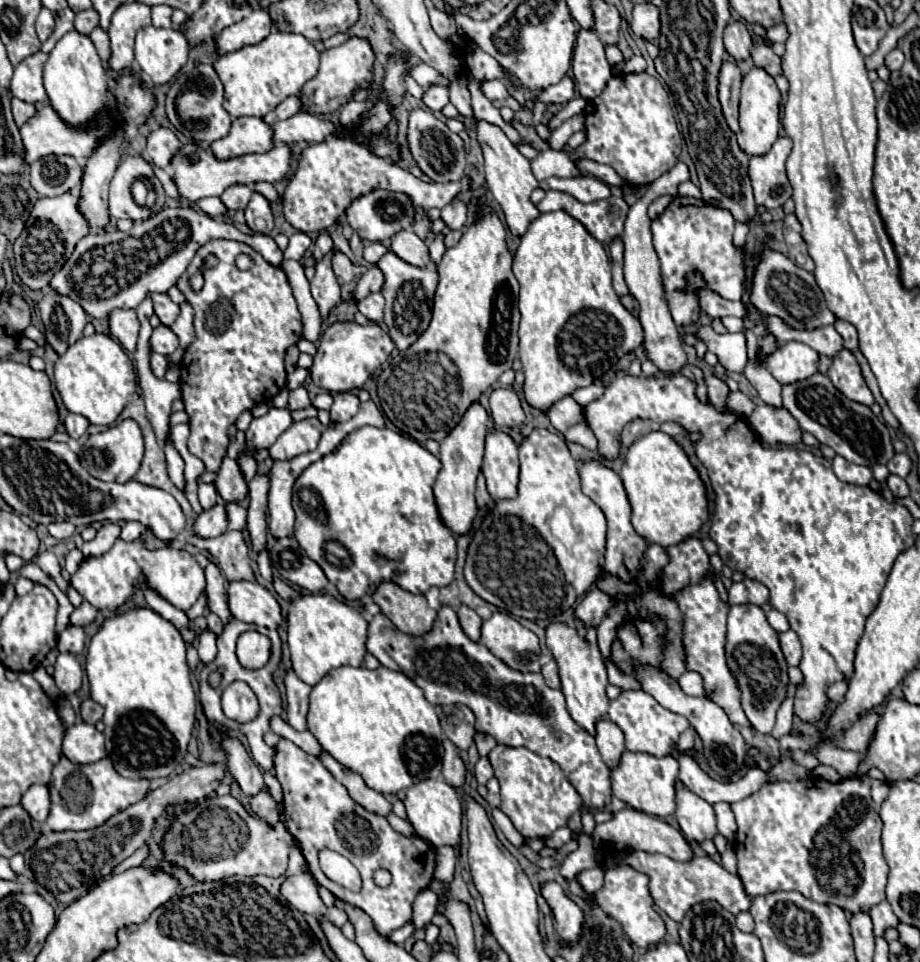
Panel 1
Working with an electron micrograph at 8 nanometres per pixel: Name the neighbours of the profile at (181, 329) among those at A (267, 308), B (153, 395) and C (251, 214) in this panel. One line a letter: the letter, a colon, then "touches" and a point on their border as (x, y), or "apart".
A: touches (193, 322)
B: apart
C: apart

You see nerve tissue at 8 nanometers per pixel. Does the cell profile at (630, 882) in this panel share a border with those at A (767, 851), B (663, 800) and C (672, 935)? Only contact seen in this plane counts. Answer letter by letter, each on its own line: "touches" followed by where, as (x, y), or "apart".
A: apart
B: apart
C: touches (664, 924)

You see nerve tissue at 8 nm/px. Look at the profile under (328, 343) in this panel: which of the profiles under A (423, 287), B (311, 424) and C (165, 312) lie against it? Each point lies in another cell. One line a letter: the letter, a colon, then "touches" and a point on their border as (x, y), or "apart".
A: touches (391, 340)
B: apart
C: apart

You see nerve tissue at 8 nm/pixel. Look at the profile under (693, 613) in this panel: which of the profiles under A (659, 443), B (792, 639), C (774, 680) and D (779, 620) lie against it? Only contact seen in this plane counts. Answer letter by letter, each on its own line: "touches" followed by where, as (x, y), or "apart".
A: touches (681, 541)
B: apart
C: touches (732, 672)
D: apart

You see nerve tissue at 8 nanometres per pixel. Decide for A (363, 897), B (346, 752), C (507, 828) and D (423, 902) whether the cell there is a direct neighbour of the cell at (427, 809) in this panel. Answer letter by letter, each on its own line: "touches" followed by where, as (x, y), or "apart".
A: touches (424, 840)
B: touches (422, 780)
C: apart
D: apart

